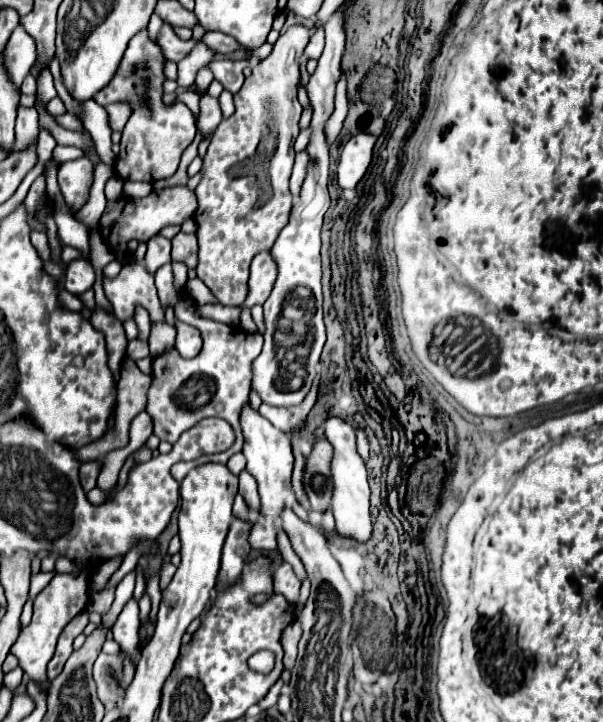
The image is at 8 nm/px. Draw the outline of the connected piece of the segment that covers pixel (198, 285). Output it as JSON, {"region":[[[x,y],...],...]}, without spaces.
{"region":[[[198,277],[188,280],[186,286],[189,294],[198,305],[202,306],[209,303],[218,303],[218,300],[216,300],[215,296]]]}

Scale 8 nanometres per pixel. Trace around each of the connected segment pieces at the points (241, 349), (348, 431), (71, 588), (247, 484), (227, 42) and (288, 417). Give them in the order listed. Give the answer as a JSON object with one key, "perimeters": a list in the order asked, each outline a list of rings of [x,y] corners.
{"perimeters":[[[[180,300],[176,304],[176,318],[184,324],[190,324],[200,330],[204,346],[200,354],[192,360],[180,358],[180,354],[172,348],[166,350],[162,356],[154,358],[152,362],[152,386],[148,390],[148,406],[146,412],[152,416],[154,422],[154,434],[161,441],[174,444],[184,430],[192,428],[196,422],[208,416],[218,416],[224,418],[226,422],[232,424],[236,432],[236,442],[220,454],[204,456],[192,462],[178,462],[172,468],[172,476],[180,482],[190,468],[206,464],[206,462],[220,462],[226,464],[228,458],[236,452],[242,452],[244,446],[244,436],[240,430],[240,414],[242,408],[248,404],[248,394],[250,394],[250,364],[252,358],[256,358],[262,350],[262,334],[260,332],[244,332],[240,328],[232,328],[228,324],[220,324],[214,320],[198,318],[194,312],[194,304],[188,304],[186,300]]],[[[328,418],[324,422],[324,436],[334,446],[336,454],[332,460],[332,478],[334,478],[334,496],[332,512],[336,518],[338,534],[344,538],[354,538],[358,542],[368,542],[372,536],[372,516],[370,516],[370,486],[366,476],[366,466],[356,452],[356,436],[348,422],[342,418]]],[[[56,574],[50,584],[46,586],[33,601],[33,615],[30,626],[26,626],[18,640],[12,646],[12,654],[18,658],[20,668],[34,680],[40,680],[44,686],[48,686],[46,680],[46,664],[54,656],[56,640],[64,626],[80,614],[88,606],[88,580],[90,576],[70,576],[70,574]]],[[[244,470],[240,474],[240,494],[244,498],[244,502],[248,504],[248,510],[256,512],[260,508],[260,498],[258,498],[258,490],[256,490],[256,480]]],[[[206,32],[204,38],[202,38],[202,42],[208,44],[212,50],[216,50],[220,54],[232,54],[236,50],[246,50],[246,52],[254,50],[254,48],[240,46],[240,42],[236,42],[232,36],[226,36],[226,34],[220,34],[220,32]]],[[[318,374],[306,396],[306,400],[298,408],[276,408],[276,406],[270,406],[270,404],[262,404],[260,414],[266,420],[270,420],[278,430],[282,430],[284,434],[290,434],[290,430],[298,428],[306,420],[308,412],[312,410],[312,406],[317,399],[319,383],[320,375]]]]}

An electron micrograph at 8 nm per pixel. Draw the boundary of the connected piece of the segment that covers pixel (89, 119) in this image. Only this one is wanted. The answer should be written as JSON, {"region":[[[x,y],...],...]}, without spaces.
{"region":[[[56,78],[56,80],[54,80],[54,86],[56,86],[58,96],[62,98],[66,110],[68,110],[70,114],[78,116],[78,118],[82,120],[84,128],[90,132],[92,142],[94,142],[94,146],[96,146],[96,152],[98,152],[100,160],[102,160],[104,164],[112,166],[112,164],[114,164],[114,152],[112,152],[112,142],[110,142],[112,130],[110,130],[110,126],[108,126],[106,110],[104,110],[100,104],[96,104],[94,100],[84,100],[84,102],[76,100],[76,98],[66,90],[62,78]]]}

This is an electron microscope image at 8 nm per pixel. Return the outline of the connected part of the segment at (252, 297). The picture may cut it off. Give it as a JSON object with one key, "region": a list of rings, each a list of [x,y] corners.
{"region":[[[266,250],[264,254],[256,254],[256,258],[252,260],[248,280],[250,292],[244,306],[262,304],[272,292],[272,282],[276,282],[276,262],[272,262],[272,254],[270,250]]]}

